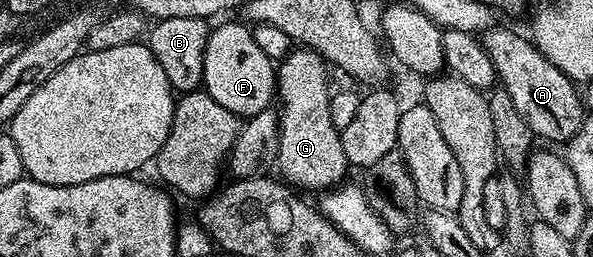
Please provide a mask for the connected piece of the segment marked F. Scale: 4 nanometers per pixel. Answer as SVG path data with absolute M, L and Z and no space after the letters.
M223 23L208 34L202 90L229 113L250 117L272 106L277 95L277 67L253 41L251 27L240 23Z

